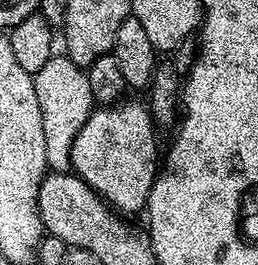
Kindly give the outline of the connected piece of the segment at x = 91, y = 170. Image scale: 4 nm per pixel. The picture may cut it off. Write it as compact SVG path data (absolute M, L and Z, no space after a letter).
M121 99L119 102L107 106L97 107L86 118L82 130L74 138L72 147L71 171L81 176L91 188L117 213L145 211L150 186L154 182L158 171L158 156L156 160L156 135L158 129L152 122L152 114L147 103L136 100Z

